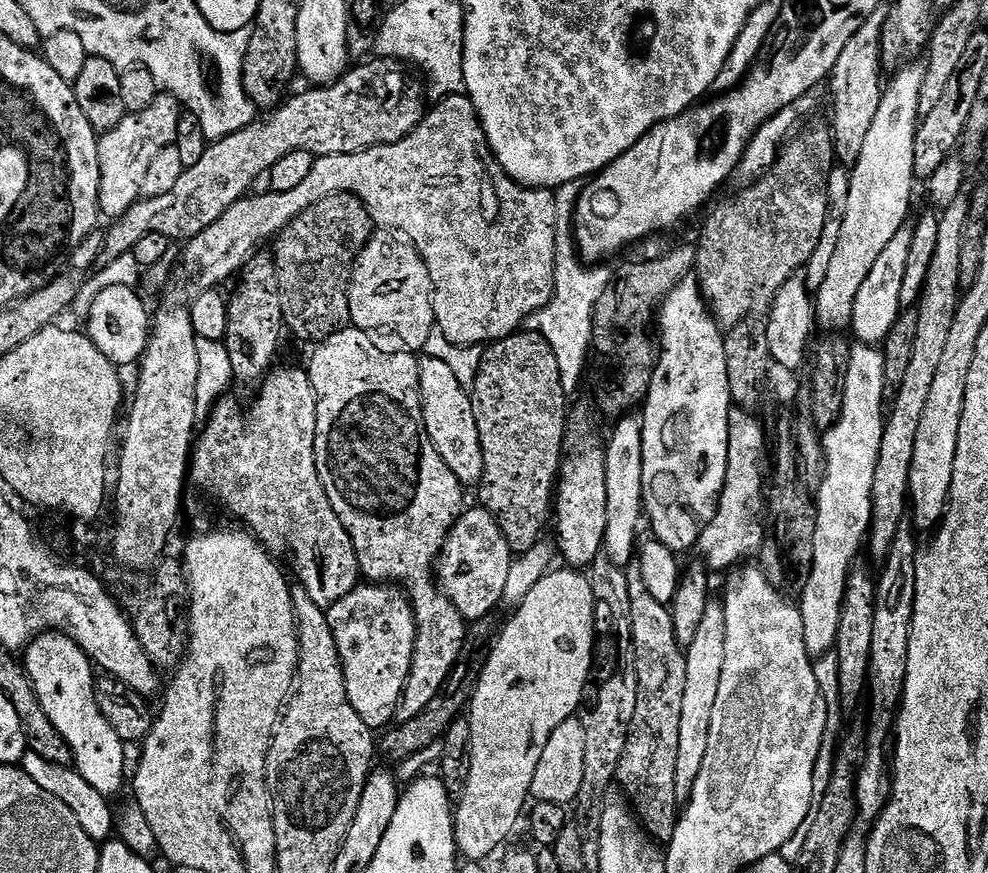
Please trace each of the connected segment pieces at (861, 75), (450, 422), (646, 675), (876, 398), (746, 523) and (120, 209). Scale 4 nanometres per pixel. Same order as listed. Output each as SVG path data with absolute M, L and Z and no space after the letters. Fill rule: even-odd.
M881 6L874 10L858 26L858 30L846 42L846 47L842 49L842 55L838 57L838 62L834 62L834 70L830 77L832 84L832 142L836 146L836 159L843 167L851 170L862 158L862 146L866 143L866 138L870 131L870 125L878 114L878 106L884 97L886 87L885 81L880 81L882 69L880 67L880 51L882 50L882 32L886 26L888 18L887 7Z
M427 354L419 357L420 362L420 401L422 418L426 422L426 434L434 442L434 450L450 466L450 474L465 486L479 485L484 476L484 455L482 438L478 438L478 422L474 418L474 406L469 389L458 382L458 377L450 371L446 362Z
M629 567L627 573L630 582L632 637L638 670L638 707L634 709L634 722L630 726L626 750L622 750L622 762L616 771L616 783L619 784L620 791L628 797L645 832L653 840L667 846L674 838L676 822L682 811L674 786L674 773L678 762L678 730L682 719L682 697L686 691L685 649L680 648L678 638L674 638L674 622L669 605L658 602L658 598L654 598L650 590L646 590L646 582L642 582L639 567Z
M859 342L851 345L846 370L846 398L842 402L842 414L838 422L827 429L822 436L824 463L820 480L820 493L815 493L816 529L812 543L812 569L810 582L798 598L802 614L802 630L806 638L808 655L819 658L831 652L836 646L838 618L842 618L842 602L848 589L848 571L861 555L868 528L872 524L872 491L874 490L874 470L878 466L878 449L882 446L882 434L886 419L886 400L884 404L884 354L879 347Z
M733 407L728 415L726 482L710 526L702 530L698 545L699 559L713 573L724 572L743 556L755 557L764 542L762 513L766 508L766 444L764 428L751 411Z
M167 94L156 97L150 107L124 117L114 130L103 133L100 142L100 211L105 217L119 218L141 199L142 182L150 162L163 148L175 145L182 106Z

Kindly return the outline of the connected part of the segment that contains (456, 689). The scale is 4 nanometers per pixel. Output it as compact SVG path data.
M483 616L481 620L473 620L468 624L468 637L464 639L462 650L458 654L458 662L450 670L447 682L434 694L434 699L426 705L422 714L414 714L410 722L402 722L389 727L379 737L378 752L388 760L404 760L415 752L424 752L427 748L435 749L443 741L455 720L461 719L462 713L471 705L472 695L482 678L482 670L488 661L489 651L498 635L498 624L492 616Z

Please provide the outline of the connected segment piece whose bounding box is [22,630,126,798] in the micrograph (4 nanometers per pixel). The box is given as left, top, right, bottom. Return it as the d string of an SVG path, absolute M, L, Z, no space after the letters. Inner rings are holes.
M59 630L43 632L22 652L22 663L30 682L42 702L42 710L72 751L72 764L77 772L98 790L98 794L115 798L124 784L125 741L118 738L114 726L106 722L96 701L97 673L90 657L76 645L71 636Z

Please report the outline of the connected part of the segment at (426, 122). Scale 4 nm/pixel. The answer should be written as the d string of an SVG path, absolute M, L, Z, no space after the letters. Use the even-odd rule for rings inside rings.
M457 94L454 96L443 97L439 101L437 108L429 107L424 114L424 120L415 128L405 140L399 140L386 146L374 146L370 150L362 150L358 154L334 154L333 156L317 156L314 166L310 170L309 176L302 181L295 190L282 190L274 192L265 190L261 196L257 194L249 195L247 198L234 202L214 226L206 226L202 234L198 234L193 240L187 241L182 250L182 266L184 262L184 280L192 287L193 293L205 292L211 288L220 288L228 279L235 277L243 269L244 265L252 259L258 246L264 246L267 242L275 241L302 210L310 210L314 202L322 202L322 198L330 198L345 192L351 196L356 196L368 208L368 213L372 216L372 223L377 229L391 230L407 240L421 258L424 259L426 270L430 274L432 283L432 309L436 319L436 328L452 344L463 344L465 346L487 346L497 340L505 340L512 333L521 331L522 325L533 316L538 310L542 310L550 302L554 294L554 258L556 257L556 197L547 188L525 188L523 184L517 184L516 181L504 174L500 168L500 163L496 161L496 155L490 150L486 134L480 125L478 114L472 105L472 99L466 94Z

